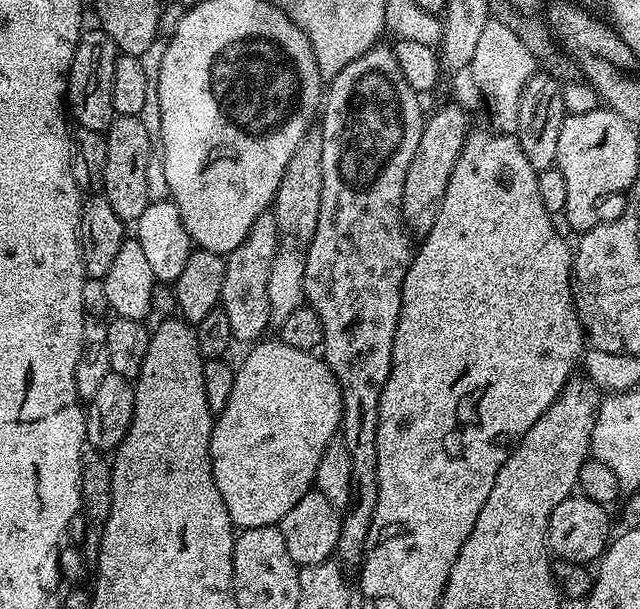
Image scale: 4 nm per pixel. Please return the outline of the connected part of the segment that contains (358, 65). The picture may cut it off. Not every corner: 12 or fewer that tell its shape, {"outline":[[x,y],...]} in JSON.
{"outline":[[393,47],[328,80],[304,302],[373,524],[379,397],[415,254],[403,181],[427,111]]}

